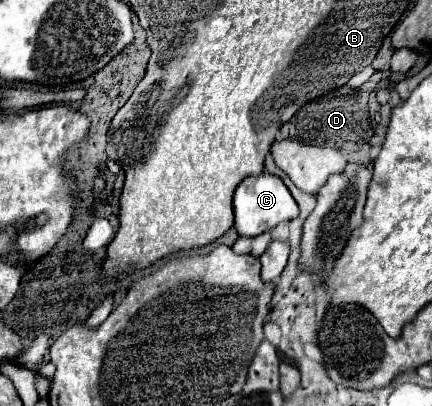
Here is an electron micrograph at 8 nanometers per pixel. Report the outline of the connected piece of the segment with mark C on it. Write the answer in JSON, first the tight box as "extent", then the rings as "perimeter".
{"extent":[234,174,298,236],"perimeter":[[[260,174],[256,178],[246,178],[234,192],[234,228],[238,236],[258,236],[266,230],[272,230],[284,220],[292,220],[298,216],[298,206],[278,176]]]}

